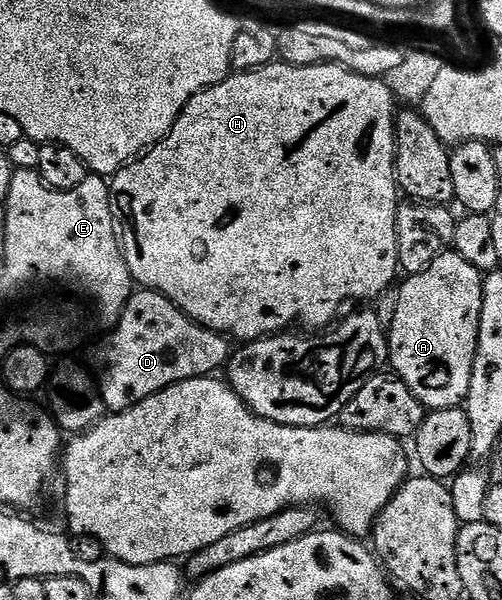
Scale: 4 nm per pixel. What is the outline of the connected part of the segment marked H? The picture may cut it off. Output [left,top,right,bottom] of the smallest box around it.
[110,60,400,344]

